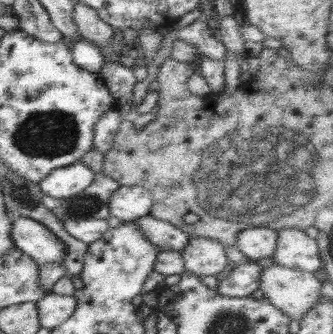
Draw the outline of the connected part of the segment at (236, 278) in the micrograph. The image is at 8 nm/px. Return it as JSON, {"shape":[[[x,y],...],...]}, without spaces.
{"shape":[[[252,261],[244,262],[236,265],[230,274],[218,282],[217,292],[220,295],[228,297],[248,297],[259,288],[259,281],[261,280],[261,273],[263,269],[260,265]]]}

